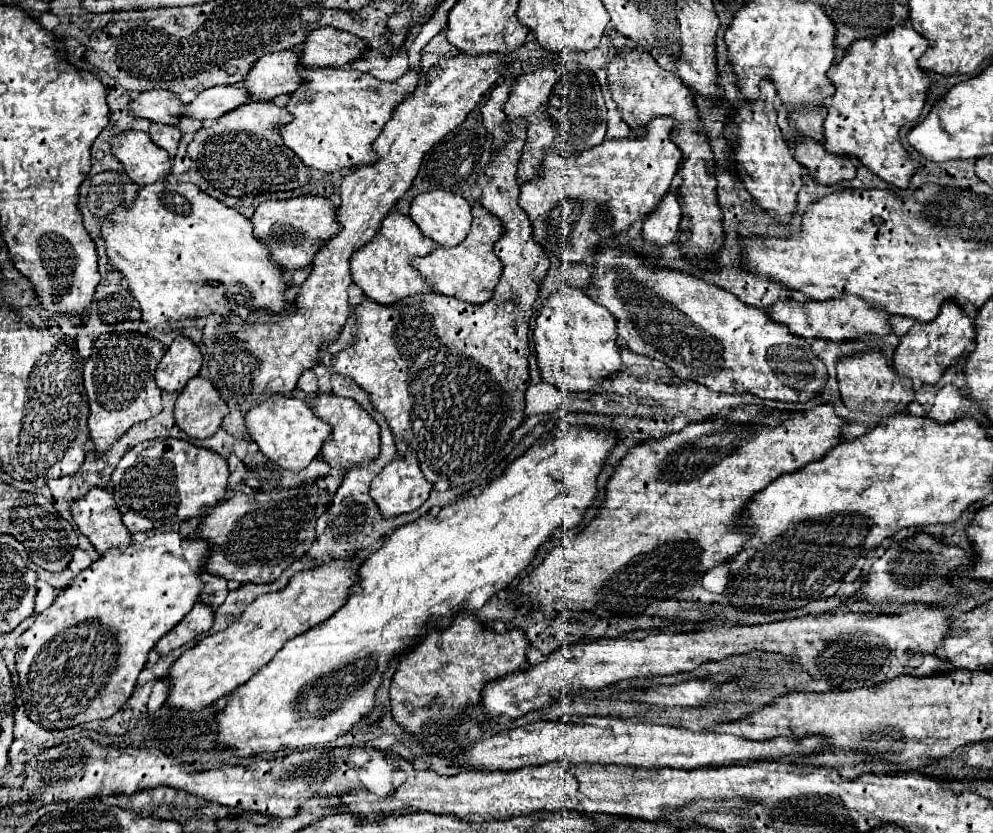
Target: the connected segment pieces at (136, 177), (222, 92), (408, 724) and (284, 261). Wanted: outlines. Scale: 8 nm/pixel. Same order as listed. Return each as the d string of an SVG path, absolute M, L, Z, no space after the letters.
M123 132L117 140L113 140L113 152L137 186L167 180L171 172L169 154L153 144L147 132Z
M215 86L203 90L191 104L185 106L187 118L215 120L251 100L251 94L241 86Z
M459 614L453 624L437 634L437 630L429 632L425 640L407 654L407 662L399 664L399 670L391 682L391 714L393 720L403 726L409 734L413 734L425 754L441 756L449 762L449 766L459 764L465 750L477 742L475 726L481 722L467 718L467 710L481 704L481 692L487 682L499 680L507 674L525 672L529 668L525 650L529 648L529 640L521 630L507 630L505 634L495 634L493 630L483 628L483 624L473 614Z
M325 196L267 200L257 206L251 220L255 224L255 236L267 242L267 246L271 248L271 258L283 270L297 270L309 266L315 254L325 246L325 242L335 238L341 230L341 224L337 222L335 206Z

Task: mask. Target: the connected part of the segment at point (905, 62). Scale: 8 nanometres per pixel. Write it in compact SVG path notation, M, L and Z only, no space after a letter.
M897 26L873 40L855 42L838 63L827 72L835 86L825 118L825 150L837 156L857 156L873 174L901 190L909 186L911 176L921 168L901 144L901 126L919 118L931 78L921 72L919 58L927 40L913 28Z

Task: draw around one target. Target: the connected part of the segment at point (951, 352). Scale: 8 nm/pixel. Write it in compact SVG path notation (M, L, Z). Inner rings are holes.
M945 302L941 314L933 322L927 324L915 322L913 328L905 336L901 336L901 342L893 356L893 368L901 378L909 380L917 378L923 384L937 384L945 368L953 360L957 360L973 340L975 340L973 316L965 314L955 302Z

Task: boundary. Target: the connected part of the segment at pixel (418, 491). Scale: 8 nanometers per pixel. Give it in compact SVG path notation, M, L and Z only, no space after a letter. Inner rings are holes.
M407 450L405 458L397 458L397 460L389 462L385 466L381 476L377 476L377 480L373 480L369 494L377 502L377 506L381 510L381 516L383 518L393 518L393 516L417 510L429 498L431 488L433 488L433 484L429 484L421 476L421 470L417 468L417 458L413 456L413 450Z

